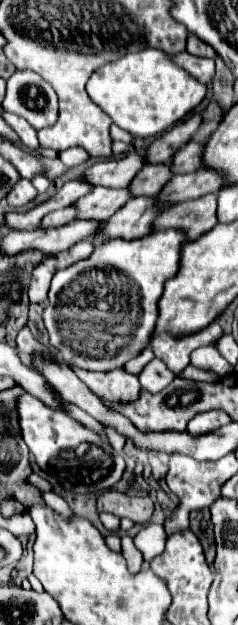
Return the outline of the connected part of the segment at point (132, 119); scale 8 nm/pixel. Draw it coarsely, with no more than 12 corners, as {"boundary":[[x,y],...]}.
{"boundary":[[159,48],[93,72],[87,94],[139,138],[189,114],[207,86]]}

